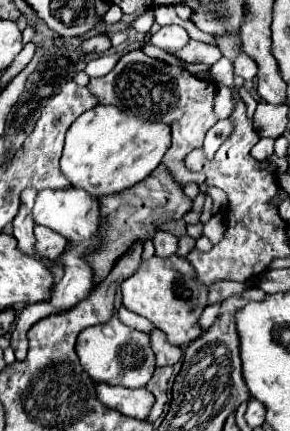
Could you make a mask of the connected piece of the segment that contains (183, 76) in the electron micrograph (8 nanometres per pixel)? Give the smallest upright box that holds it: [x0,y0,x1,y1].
[87,50,217,186]

